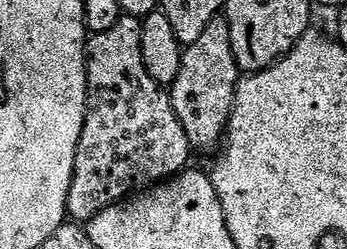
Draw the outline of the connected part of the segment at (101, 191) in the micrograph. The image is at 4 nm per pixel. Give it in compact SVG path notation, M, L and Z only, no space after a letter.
M121 16L118 24L114 28L109 28L106 32L98 32L91 35L86 42L86 65L88 68L88 114L84 117L84 127L82 136L78 144L76 153L76 163L74 172L70 180L70 192L66 200L68 209L67 217L76 224L87 224L91 218L98 216L106 207L114 205L115 202L122 202L125 198L135 195L137 192L143 192L161 182L167 182L170 178L175 178L189 165L188 157L194 154L193 148L188 143L186 132L178 120L178 116L172 107L172 95L165 87L160 86L154 80L150 80L150 72L146 72L146 64L142 64L142 28L143 21L136 16Z

